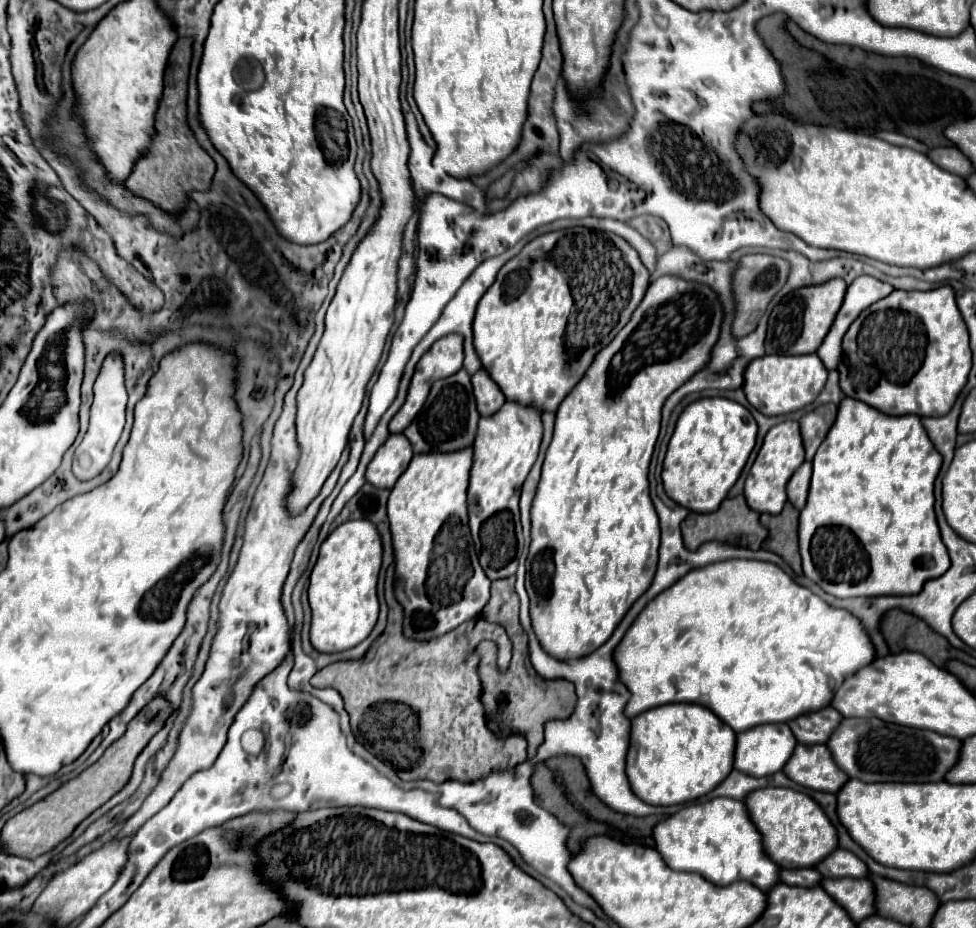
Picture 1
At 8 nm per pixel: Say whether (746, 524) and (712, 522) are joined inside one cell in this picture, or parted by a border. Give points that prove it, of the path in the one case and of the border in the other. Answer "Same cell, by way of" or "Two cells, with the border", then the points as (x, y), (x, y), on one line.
Same cell, by way of (729, 519)

